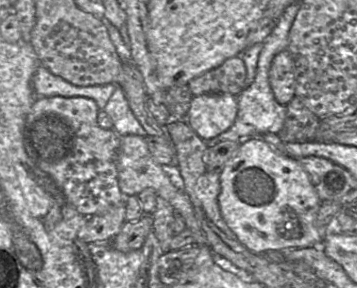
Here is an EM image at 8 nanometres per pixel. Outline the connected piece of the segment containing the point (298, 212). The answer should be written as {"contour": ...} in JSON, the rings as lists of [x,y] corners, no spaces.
{"contour":[[[252,137],[242,140],[235,155],[226,163],[222,173],[220,174],[220,193],[218,196],[218,204],[223,219],[235,234],[235,239],[240,241],[249,251],[256,254],[264,254],[266,252],[284,252],[289,249],[321,247],[324,237],[329,230],[329,228],[317,226],[317,213],[322,201],[313,187],[306,170],[302,167],[298,159],[286,156],[274,147],[271,147],[263,140],[263,137]]]}

